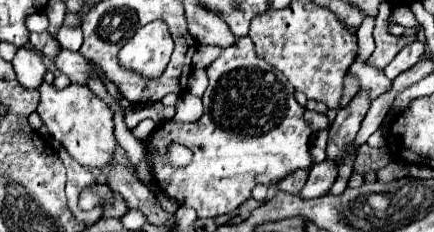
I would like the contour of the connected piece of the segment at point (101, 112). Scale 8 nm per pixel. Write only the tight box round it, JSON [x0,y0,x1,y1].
[36,81,116,167]

